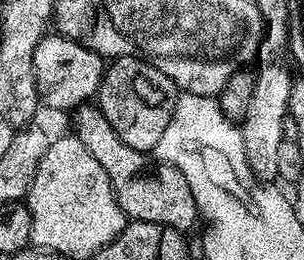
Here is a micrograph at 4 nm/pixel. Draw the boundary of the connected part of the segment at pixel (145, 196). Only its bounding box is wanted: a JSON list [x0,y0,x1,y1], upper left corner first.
[72,105,200,233]

